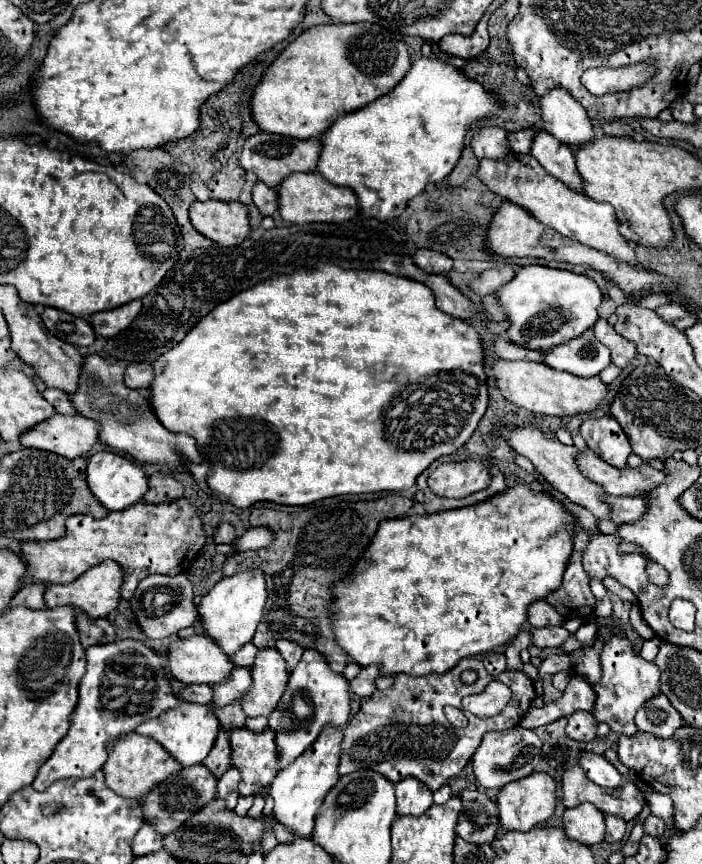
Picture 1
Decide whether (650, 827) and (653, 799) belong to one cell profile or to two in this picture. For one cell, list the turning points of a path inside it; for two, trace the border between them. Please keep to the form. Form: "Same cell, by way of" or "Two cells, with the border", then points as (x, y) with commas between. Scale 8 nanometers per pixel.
Two cells, with the border (651, 815), (661, 817), (665, 821), (667, 833)

